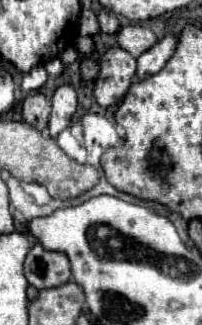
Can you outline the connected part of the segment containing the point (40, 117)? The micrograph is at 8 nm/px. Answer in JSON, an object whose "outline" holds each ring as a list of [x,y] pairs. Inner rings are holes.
{"outline":[[[33,94],[23,100],[23,118],[37,130],[45,130],[49,122],[51,104],[43,94]]]}

